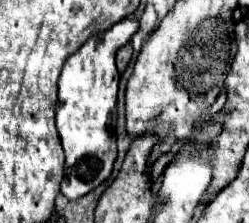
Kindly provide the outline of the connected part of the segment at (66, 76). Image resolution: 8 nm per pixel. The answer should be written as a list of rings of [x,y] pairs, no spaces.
[[[124,18],[116,22],[110,30],[94,34],[88,42],[74,52],[60,74],[58,80],[58,106],[56,106],[56,126],[66,154],[64,180],[60,184],[62,194],[68,200],[78,200],[90,190],[98,188],[112,172],[116,160],[116,100],[118,100],[118,80],[120,74],[114,64],[116,50],[130,42],[132,34],[138,30],[136,18]]]

